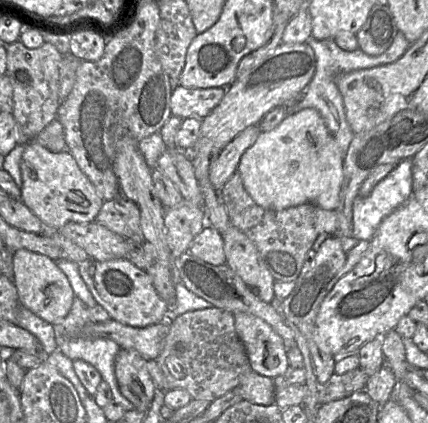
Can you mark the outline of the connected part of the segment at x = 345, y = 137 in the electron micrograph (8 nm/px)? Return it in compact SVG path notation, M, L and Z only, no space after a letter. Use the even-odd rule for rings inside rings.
M400 31L397 32L390 47L381 55L376 56L367 55L360 49L344 51L334 42L333 39L317 40L310 38L307 43L311 46L315 54L316 71L303 94L295 102L291 102L285 106L285 117L290 113L305 108L316 109L323 118L328 130L336 140L342 155L345 156L355 134L347 122L343 98L335 82L335 77L343 72L374 68L393 63L406 52L411 44Z

